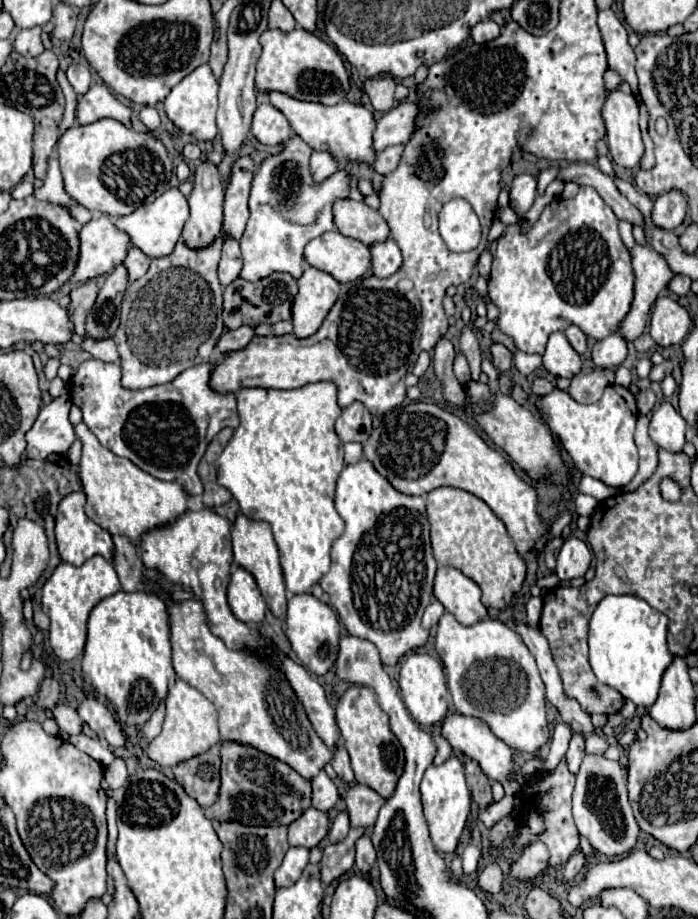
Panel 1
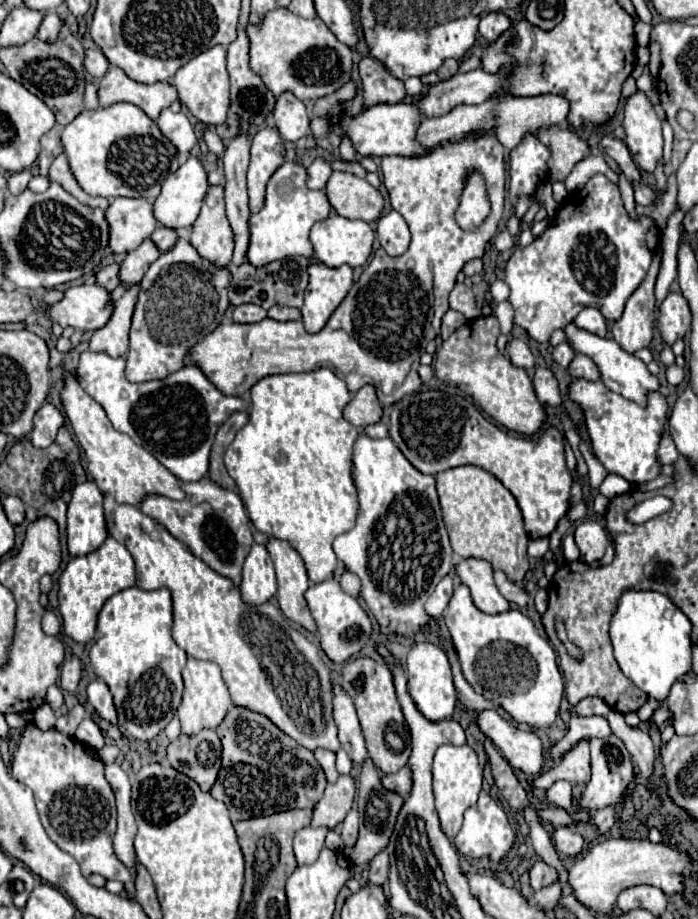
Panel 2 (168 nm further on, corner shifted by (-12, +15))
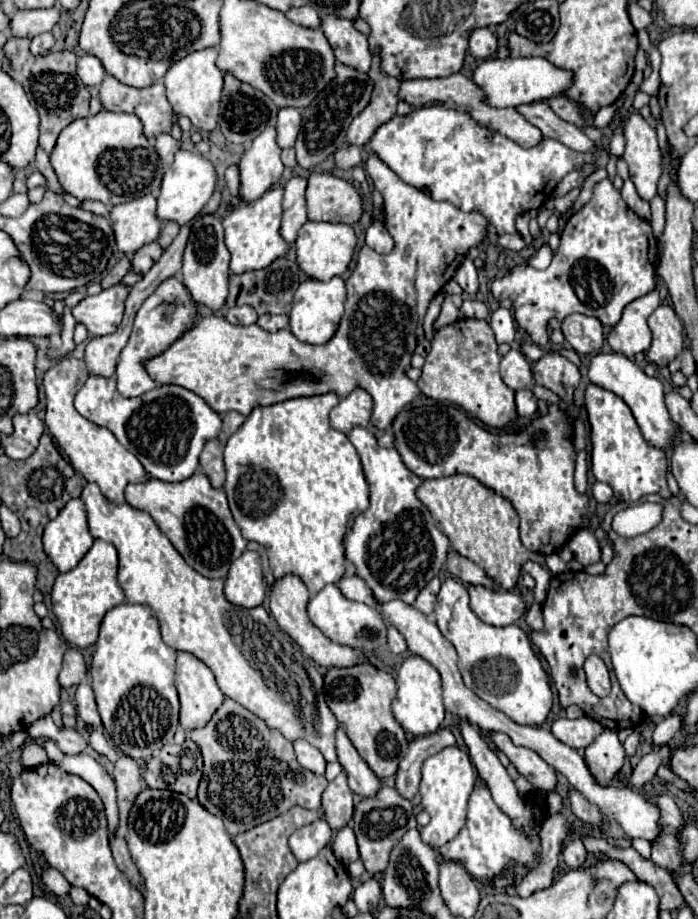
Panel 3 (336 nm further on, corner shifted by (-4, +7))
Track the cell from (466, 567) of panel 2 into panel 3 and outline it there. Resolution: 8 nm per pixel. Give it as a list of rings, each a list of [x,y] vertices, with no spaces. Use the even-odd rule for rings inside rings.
[[[468,586],[470,608],[486,624],[508,626],[526,612],[526,596],[508,590],[490,590],[484,586]]]

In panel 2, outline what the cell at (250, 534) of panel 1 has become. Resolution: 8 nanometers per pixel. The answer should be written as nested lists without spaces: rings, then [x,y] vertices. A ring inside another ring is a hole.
[[[270,538],[266,550],[276,566],[278,578],[278,604],[282,612],[296,624],[316,632],[316,624],[308,612],[304,592],[308,590],[308,576],[300,554],[286,540]]]

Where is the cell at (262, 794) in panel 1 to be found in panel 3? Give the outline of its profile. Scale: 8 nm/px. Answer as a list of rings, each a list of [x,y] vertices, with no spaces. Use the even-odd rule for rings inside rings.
[[[232,698],[224,700],[204,728],[192,730],[190,738],[198,744],[204,758],[198,802],[210,814],[222,818],[230,836],[284,814],[292,804],[308,810],[322,806],[320,798],[328,786],[326,778],[302,768],[292,752],[292,742]]]

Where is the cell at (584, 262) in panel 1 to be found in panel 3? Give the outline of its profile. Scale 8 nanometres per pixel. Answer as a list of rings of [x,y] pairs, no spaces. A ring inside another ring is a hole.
[[[602,180],[594,186],[594,196],[582,210],[578,210],[562,230],[562,242],[558,254],[552,258],[552,264],[546,270],[536,270],[530,266],[516,266],[502,278],[492,282],[492,294],[496,300],[512,298],[514,300],[514,318],[524,328],[532,340],[540,346],[548,344],[550,330],[548,320],[558,318],[564,320],[568,314],[584,314],[598,318],[604,326],[614,326],[620,320],[622,310],[632,300],[656,290],[660,286],[660,278],[656,273],[658,256],[658,239],[652,236],[652,226],[642,220],[628,204],[622,200],[620,190],[614,188],[612,180]]]

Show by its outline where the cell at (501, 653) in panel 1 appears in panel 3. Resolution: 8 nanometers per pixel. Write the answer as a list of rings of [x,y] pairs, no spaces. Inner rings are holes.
[[[446,578],[442,582],[434,614],[440,632],[448,642],[454,644],[458,652],[458,668],[464,684],[514,722],[540,726],[550,714],[552,690],[528,636],[516,624],[504,628],[484,624],[468,606],[466,586],[454,578]]]

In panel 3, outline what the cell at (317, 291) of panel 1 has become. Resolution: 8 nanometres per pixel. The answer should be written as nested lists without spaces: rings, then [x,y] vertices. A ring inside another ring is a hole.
[[[334,276],[328,282],[304,280],[294,294],[290,310],[290,332],[302,342],[326,344],[338,330],[338,324],[344,314],[344,302],[346,302],[346,286],[340,276]]]

